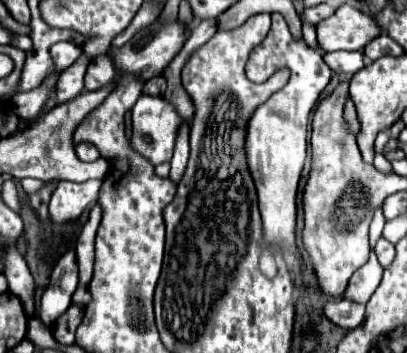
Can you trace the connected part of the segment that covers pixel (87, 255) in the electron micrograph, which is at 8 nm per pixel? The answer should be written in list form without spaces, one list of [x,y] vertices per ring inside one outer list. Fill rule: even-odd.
[[[95,206],[75,244],[77,264],[79,264],[79,284],[85,284],[85,286],[91,282],[91,276],[93,276],[93,262],[95,262],[93,242],[95,242],[95,232],[99,228],[99,220],[101,220],[101,208]]]

